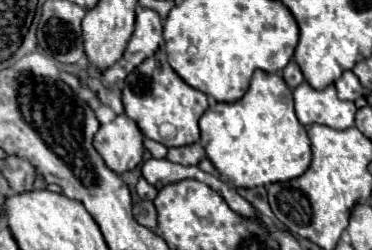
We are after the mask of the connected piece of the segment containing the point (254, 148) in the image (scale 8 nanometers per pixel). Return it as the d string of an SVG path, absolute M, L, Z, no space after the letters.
M256 70L252 74L248 92L240 100L216 102L214 106L208 106L208 110L200 118L200 144L206 150L206 156L214 164L214 168L226 180L232 180L236 188L256 188L272 182L288 182L304 174L312 160L306 128L298 122L294 114L292 90L286 88L286 82L282 82L282 76L278 72Z

